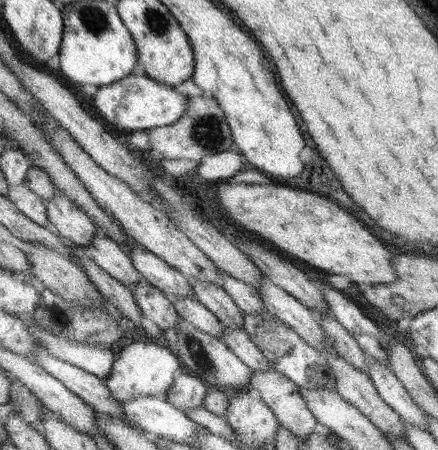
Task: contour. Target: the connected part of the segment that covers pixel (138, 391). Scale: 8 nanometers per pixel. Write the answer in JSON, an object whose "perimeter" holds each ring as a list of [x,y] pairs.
{"perimeter":[[[136,339],[118,354],[118,361],[114,361],[112,372],[106,376],[105,380],[112,391],[112,398],[122,404],[126,399],[134,398],[134,395],[156,395],[163,398],[168,388],[172,386],[175,375],[182,370],[181,360],[174,356],[168,347],[160,346],[156,342]]]}

